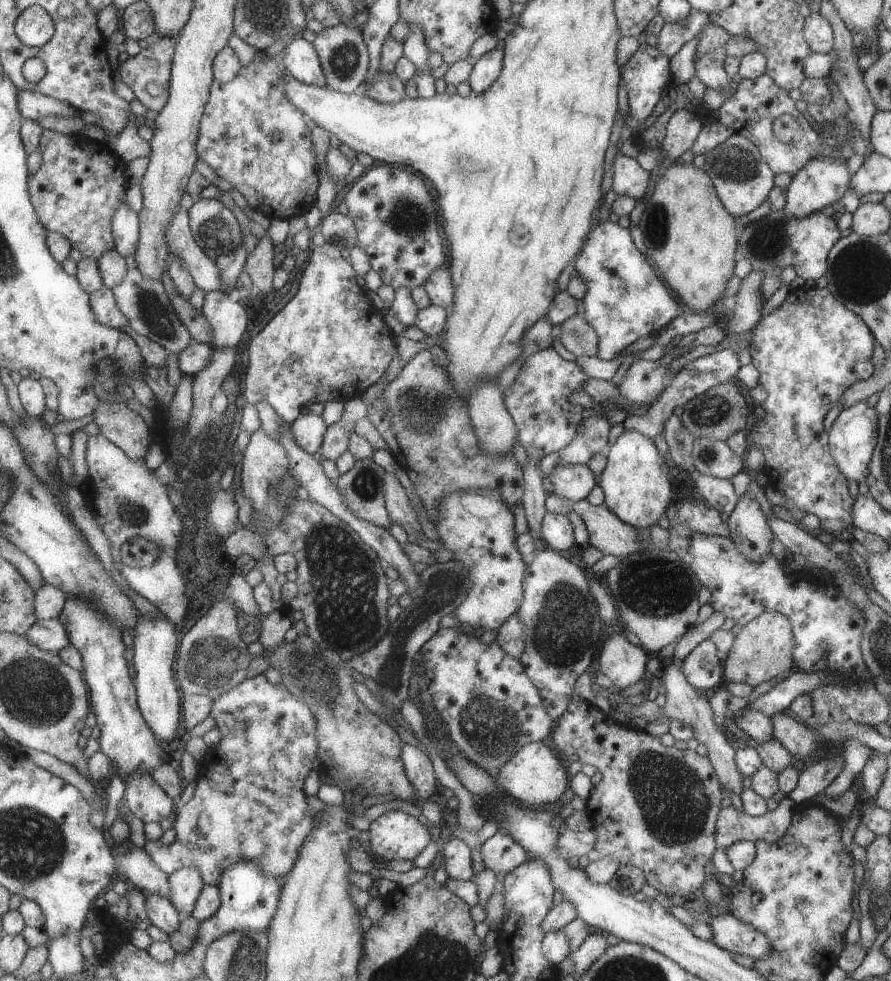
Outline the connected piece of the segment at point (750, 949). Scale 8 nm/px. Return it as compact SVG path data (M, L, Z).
M730 913L718 917L705 917L705 923L711 930L711 941L718 948L731 954L759 960L771 952L767 938L760 934L759 930L755 930L745 922L739 922Z

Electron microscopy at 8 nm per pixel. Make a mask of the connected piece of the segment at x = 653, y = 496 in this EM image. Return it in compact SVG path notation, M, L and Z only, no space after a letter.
M624 430L607 452L607 464L597 485L603 491L604 506L635 529L656 524L671 502L671 480L663 456L655 448L653 439L635 430Z

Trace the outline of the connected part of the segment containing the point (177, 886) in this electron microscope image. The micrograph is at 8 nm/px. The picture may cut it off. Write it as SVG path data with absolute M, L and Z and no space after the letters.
M185 866L177 870L177 873L170 875L170 882L173 888L170 900L173 905L181 914L193 915L197 900L206 886L199 866Z

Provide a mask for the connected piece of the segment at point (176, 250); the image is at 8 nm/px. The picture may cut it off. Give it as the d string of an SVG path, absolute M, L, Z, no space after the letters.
M177 210L175 219L176 225L165 230L169 252L185 262L199 289L206 293L223 291L225 285L216 260L209 258L193 237L190 210Z

